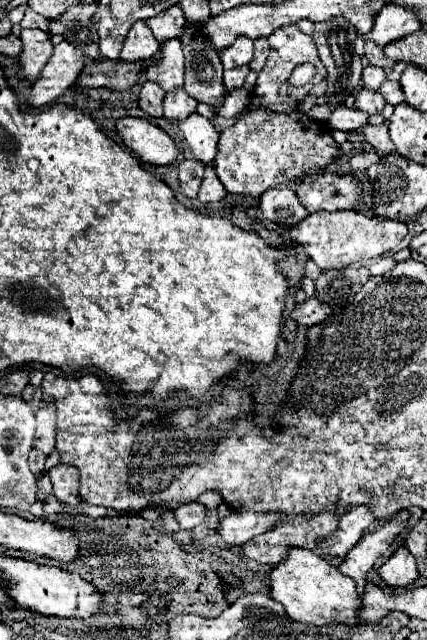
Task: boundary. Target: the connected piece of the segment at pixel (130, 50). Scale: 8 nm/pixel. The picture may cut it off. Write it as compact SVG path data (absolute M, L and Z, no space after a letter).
M141 20L135 22L127 32L127 40L123 42L123 50L121 50L121 60L143 62L149 60L157 50L159 50L159 42L155 40L155 36L151 36L151 28L147 28L147 24Z

